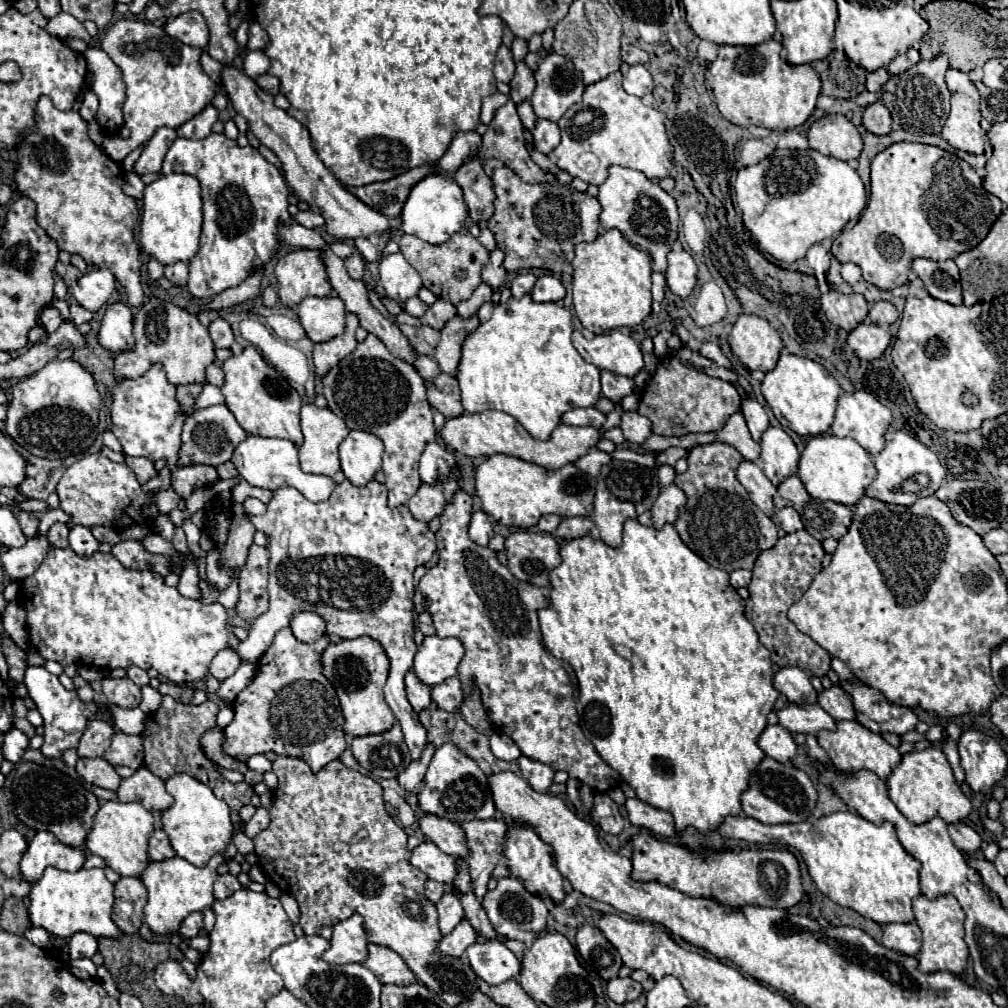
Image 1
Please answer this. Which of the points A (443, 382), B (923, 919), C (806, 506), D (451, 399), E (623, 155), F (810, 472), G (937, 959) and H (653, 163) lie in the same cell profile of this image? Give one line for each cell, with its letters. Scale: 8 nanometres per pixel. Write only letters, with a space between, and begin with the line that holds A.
A D
B G
C
E H
F

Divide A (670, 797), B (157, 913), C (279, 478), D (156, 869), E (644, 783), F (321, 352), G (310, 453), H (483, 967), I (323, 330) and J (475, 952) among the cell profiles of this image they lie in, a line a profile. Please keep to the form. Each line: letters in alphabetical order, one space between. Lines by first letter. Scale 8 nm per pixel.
A E
B D
C
F
G
H J
I

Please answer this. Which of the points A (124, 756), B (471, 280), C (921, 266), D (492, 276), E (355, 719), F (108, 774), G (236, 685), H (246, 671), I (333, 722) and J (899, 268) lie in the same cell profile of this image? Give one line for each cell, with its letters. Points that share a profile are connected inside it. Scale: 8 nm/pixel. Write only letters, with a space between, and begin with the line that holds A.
A
B
C
D
E
F
G H
I
J

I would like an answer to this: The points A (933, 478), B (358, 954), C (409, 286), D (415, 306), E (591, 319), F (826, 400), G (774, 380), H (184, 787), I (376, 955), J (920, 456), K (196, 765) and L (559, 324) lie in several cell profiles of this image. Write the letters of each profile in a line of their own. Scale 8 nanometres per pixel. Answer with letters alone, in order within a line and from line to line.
A J
B
C
D
E
F G
H
I
K
L

